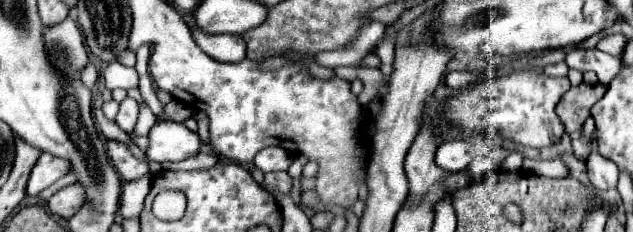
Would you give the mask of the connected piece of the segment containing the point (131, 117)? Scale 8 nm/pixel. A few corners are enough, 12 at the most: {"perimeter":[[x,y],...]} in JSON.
{"perimeter":[[130,97],[120,103],[116,123],[126,133],[134,131],[138,103]]}

